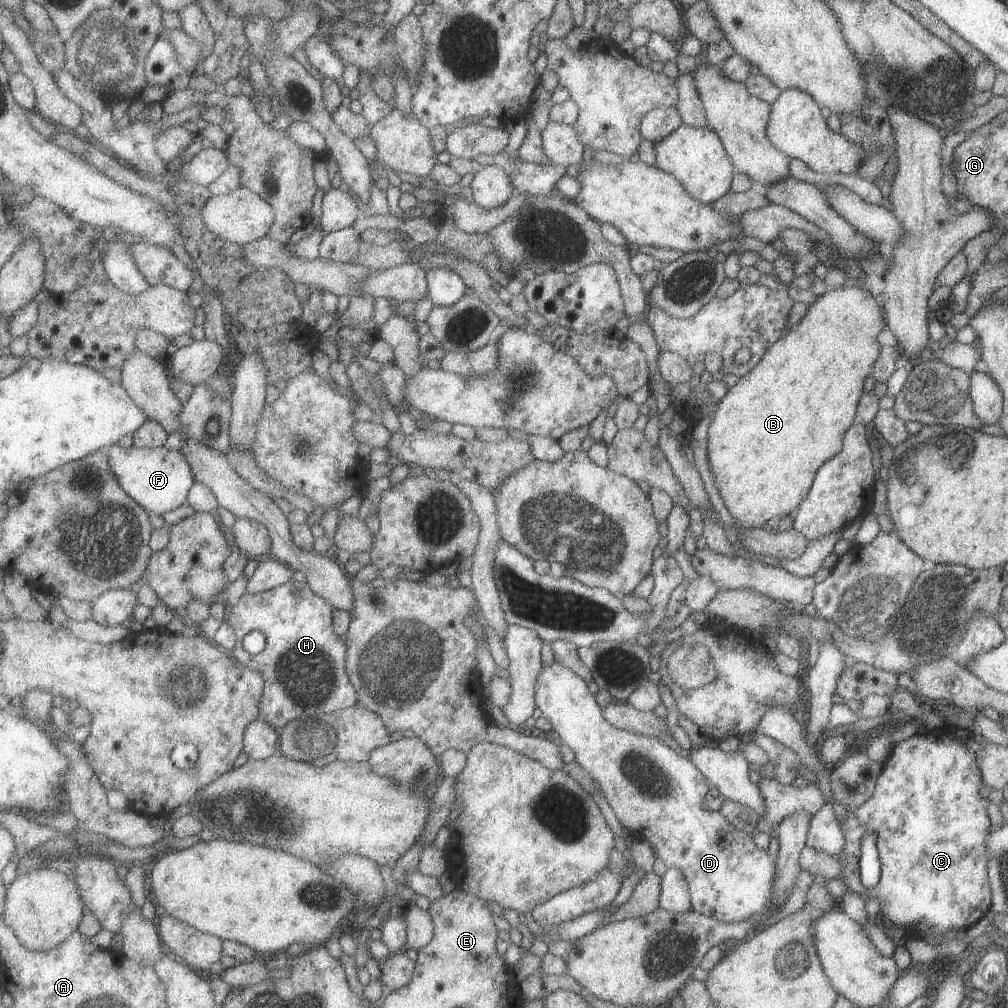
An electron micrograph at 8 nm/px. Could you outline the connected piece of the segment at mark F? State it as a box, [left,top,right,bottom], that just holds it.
[110,443,198,515]

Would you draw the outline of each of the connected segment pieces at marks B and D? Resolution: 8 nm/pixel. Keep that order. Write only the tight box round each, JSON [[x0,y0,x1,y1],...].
[[707,282,886,530],[536,661,776,922]]

